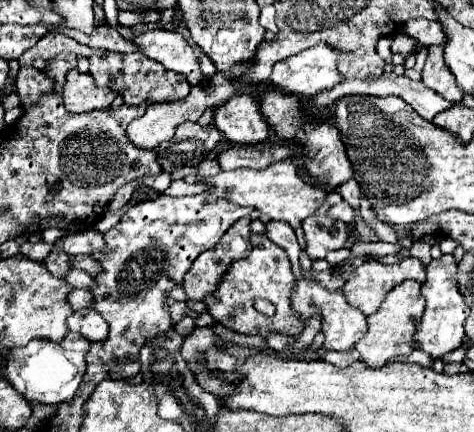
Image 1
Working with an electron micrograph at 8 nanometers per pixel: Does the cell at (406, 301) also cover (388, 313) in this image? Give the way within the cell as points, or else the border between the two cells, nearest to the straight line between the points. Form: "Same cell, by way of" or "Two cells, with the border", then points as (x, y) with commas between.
Same cell, by way of (398, 311)

